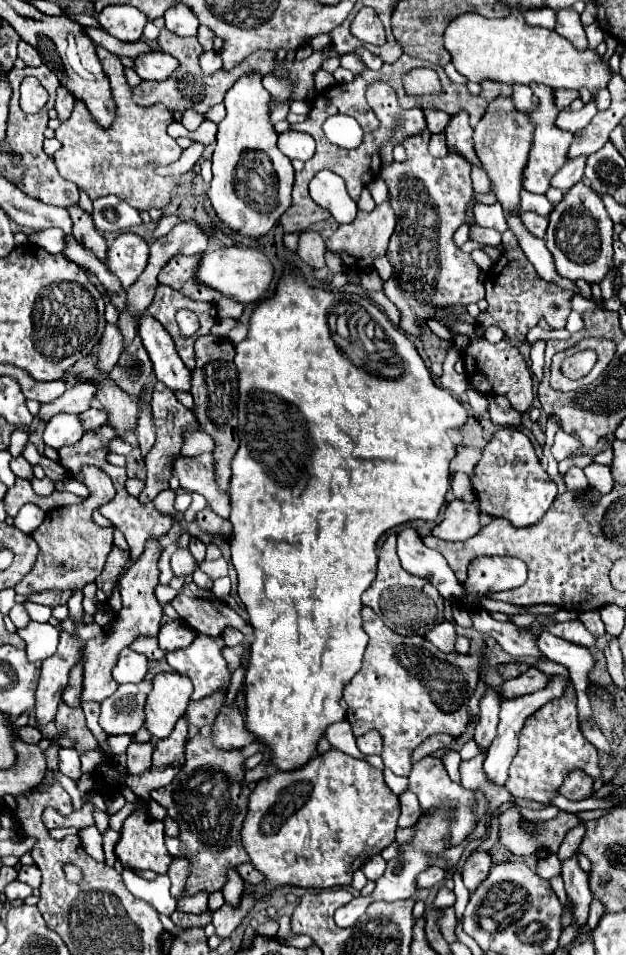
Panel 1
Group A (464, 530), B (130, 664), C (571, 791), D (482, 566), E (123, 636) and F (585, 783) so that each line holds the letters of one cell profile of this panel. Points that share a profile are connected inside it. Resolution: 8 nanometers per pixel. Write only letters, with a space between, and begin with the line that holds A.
A
B
C F
D
E

